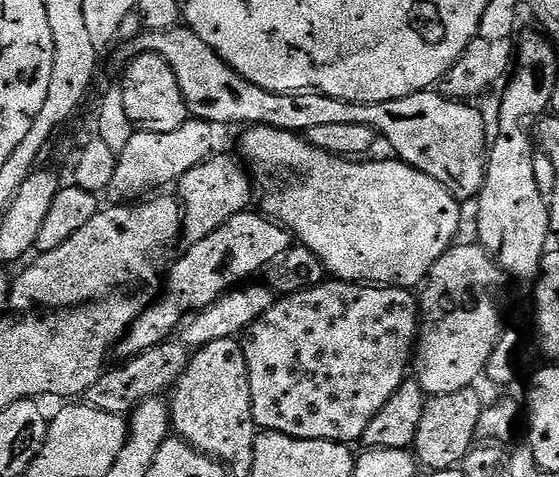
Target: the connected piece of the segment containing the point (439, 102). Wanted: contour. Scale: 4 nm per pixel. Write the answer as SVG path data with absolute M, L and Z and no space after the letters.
M175 27L164 31L139 32L139 37L134 37L122 50L118 57L122 63L129 62L130 58L140 53L151 53L160 55L168 67L172 67L172 75L176 75L176 83L180 83L180 91L184 95L187 114L191 118L209 121L212 125L224 124L233 127L253 127L256 125L267 125L280 131L288 131L303 135L312 127L330 126L339 123L354 123L370 127L378 134L383 142L394 148L393 156L413 169L419 169L424 175L436 179L451 193L459 203L473 202L478 192L484 187L486 178L486 159L488 156L488 137L486 141L486 129L482 126L482 113L473 109L473 104L462 99L451 99L438 91L427 91L425 93L413 93L404 99L392 99L388 103L356 103L336 99L327 93L319 93L317 89L304 89L300 93L273 93L266 91L264 87L258 87L244 75L240 75L223 57L200 35L196 35L188 27Z

